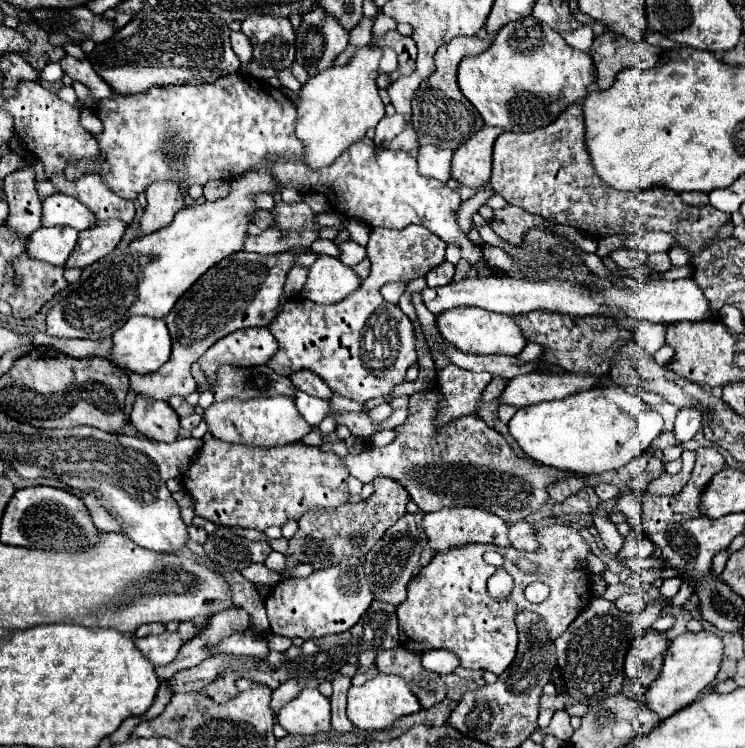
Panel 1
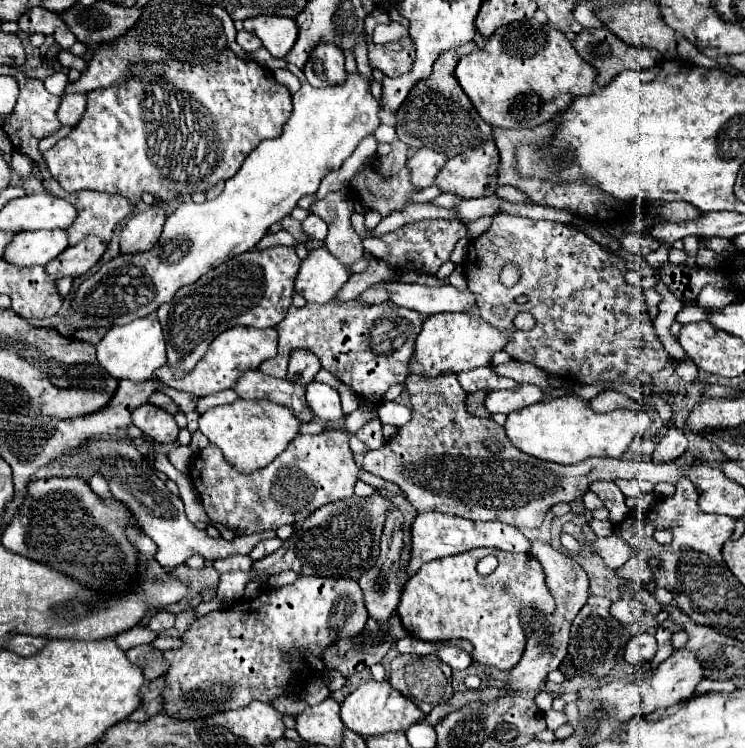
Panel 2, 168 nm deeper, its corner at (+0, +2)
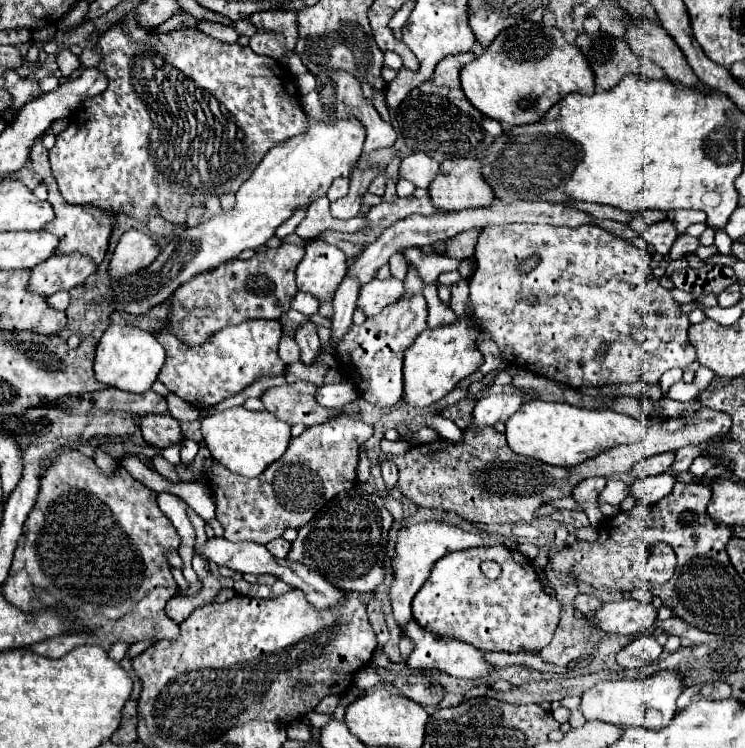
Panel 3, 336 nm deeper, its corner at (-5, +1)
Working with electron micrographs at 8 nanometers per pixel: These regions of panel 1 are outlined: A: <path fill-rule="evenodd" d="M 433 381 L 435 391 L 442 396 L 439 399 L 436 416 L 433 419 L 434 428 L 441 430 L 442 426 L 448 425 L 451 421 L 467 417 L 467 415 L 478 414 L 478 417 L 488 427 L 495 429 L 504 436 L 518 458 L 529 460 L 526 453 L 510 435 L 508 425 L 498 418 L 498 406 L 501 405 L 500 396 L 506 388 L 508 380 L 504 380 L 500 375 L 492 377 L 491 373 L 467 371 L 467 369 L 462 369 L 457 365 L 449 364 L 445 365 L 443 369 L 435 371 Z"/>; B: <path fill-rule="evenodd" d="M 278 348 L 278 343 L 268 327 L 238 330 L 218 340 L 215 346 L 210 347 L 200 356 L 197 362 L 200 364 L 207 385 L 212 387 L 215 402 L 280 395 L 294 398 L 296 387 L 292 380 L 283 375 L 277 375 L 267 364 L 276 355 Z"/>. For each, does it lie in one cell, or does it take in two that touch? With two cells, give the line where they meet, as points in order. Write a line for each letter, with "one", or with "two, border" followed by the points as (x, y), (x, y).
A: two, border (492, 377), (481, 393), (477, 406), (478, 413)
B: two, border (267, 364), (252, 366), (221, 364), (214, 373), (212, 386)

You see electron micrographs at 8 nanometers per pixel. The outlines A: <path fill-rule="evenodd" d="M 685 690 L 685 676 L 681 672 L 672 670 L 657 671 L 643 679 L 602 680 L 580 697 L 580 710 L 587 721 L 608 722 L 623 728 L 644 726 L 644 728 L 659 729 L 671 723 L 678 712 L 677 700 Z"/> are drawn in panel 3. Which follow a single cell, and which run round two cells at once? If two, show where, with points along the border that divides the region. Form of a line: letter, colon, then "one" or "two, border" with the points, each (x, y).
A: one

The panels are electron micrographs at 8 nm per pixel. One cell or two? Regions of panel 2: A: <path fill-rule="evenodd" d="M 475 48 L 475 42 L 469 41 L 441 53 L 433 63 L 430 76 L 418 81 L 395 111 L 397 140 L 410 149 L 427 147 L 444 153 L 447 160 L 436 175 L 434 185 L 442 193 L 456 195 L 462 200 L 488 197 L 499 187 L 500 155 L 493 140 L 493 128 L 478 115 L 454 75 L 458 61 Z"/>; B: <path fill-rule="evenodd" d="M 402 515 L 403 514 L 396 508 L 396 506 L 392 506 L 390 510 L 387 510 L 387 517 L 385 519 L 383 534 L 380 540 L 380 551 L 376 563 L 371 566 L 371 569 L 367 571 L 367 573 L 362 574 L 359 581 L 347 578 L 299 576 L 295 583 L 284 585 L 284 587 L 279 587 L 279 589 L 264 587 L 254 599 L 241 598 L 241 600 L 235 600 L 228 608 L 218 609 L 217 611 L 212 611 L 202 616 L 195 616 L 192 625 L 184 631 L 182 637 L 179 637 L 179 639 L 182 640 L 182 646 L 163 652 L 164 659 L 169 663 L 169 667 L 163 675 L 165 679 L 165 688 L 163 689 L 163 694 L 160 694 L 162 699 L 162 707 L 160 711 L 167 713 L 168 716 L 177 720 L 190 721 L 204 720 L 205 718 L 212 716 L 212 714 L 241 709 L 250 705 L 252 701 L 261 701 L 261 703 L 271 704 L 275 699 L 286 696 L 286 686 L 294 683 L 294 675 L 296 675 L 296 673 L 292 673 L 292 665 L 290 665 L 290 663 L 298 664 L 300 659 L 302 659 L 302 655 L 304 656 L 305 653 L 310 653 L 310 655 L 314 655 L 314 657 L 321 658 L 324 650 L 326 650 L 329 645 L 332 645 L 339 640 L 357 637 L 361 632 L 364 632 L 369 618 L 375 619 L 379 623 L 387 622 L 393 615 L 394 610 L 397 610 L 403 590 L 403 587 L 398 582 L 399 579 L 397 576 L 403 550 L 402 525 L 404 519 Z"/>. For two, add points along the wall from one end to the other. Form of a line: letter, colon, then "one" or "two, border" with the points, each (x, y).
A: two, border (492, 140), (485, 140), (478, 146), (447, 158)
B: two, border (358, 581), (363, 599), (369, 617)

